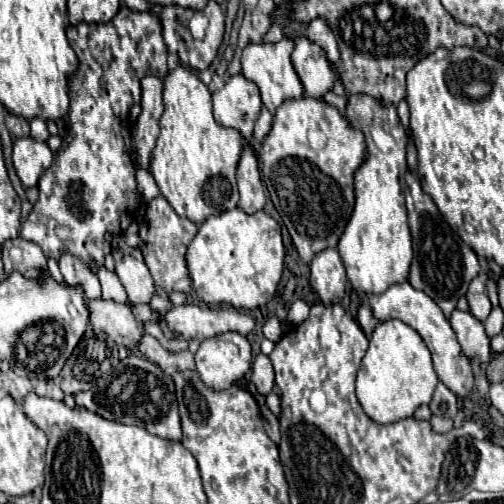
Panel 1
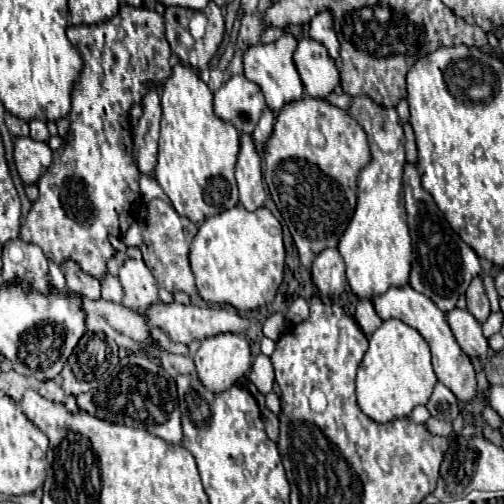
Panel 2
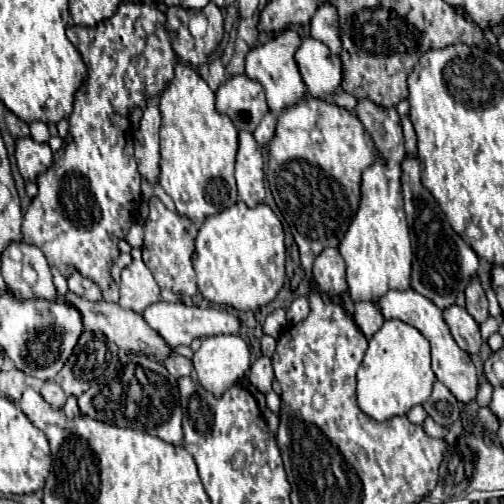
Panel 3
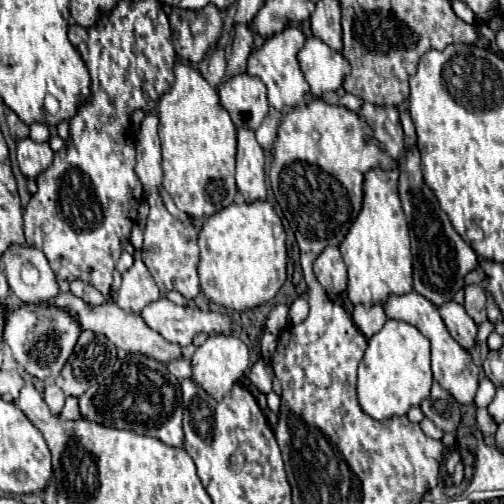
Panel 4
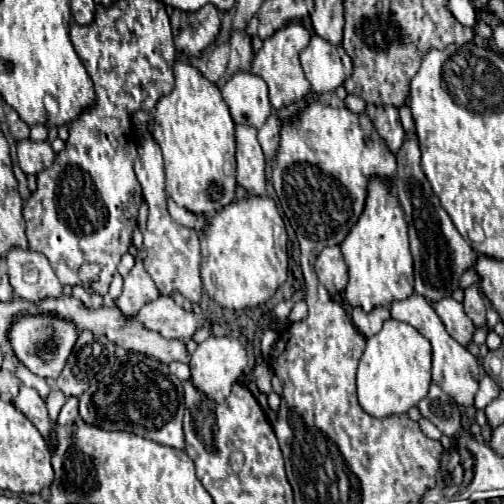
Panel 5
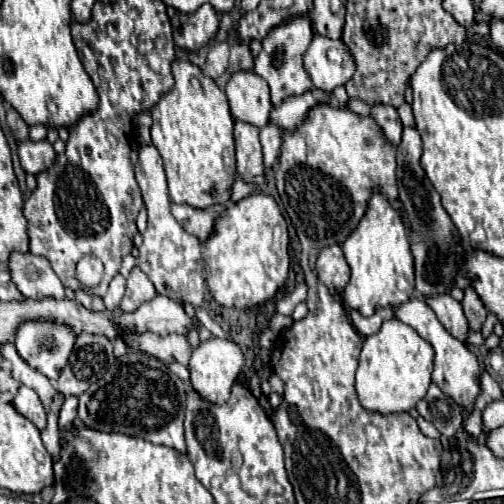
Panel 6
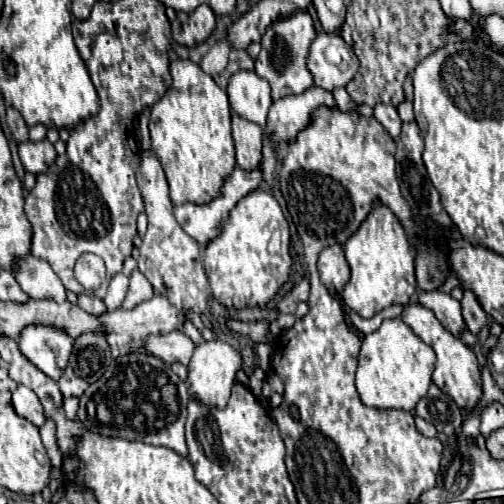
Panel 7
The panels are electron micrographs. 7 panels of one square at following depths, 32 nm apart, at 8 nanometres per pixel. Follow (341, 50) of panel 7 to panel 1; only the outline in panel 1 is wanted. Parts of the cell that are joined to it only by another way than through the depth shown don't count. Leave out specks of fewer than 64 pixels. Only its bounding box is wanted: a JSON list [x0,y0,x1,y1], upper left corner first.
[290,36,336,98]

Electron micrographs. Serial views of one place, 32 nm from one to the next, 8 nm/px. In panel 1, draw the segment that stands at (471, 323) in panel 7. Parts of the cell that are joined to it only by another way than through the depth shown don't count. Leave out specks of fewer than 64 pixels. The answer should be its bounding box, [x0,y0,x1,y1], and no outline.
[468,272,492,320]

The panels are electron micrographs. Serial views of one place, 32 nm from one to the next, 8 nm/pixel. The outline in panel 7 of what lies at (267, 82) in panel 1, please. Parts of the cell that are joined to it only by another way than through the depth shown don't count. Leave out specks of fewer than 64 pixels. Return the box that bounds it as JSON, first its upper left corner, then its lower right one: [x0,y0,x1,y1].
[256,12,318,102]

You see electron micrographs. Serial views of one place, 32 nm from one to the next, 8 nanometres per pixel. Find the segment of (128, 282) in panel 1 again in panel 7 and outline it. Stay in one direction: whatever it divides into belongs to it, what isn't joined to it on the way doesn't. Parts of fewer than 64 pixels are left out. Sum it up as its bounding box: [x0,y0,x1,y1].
[122,268,154,310]

